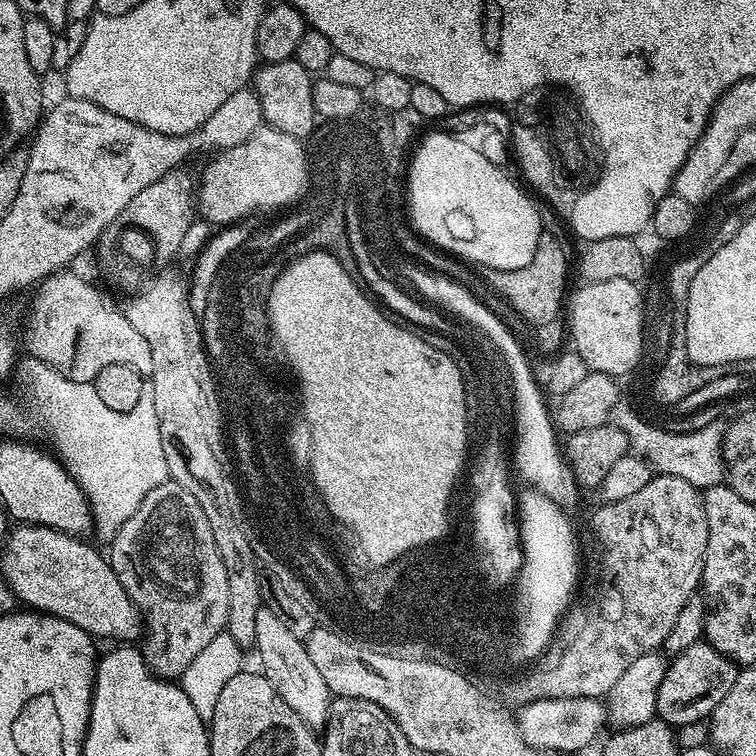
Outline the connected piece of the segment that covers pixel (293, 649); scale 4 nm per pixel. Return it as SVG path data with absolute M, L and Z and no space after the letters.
M263 606L258 610L258 618L254 618L254 632L254 652L260 655L262 674L272 683L274 690L278 690L282 702L286 702L286 706L290 706L290 710L294 710L294 714L298 714L298 718L302 718L308 728L323 729L328 722L328 711L332 708L334 697L322 674L315 668L307 643L290 634L290 629Z

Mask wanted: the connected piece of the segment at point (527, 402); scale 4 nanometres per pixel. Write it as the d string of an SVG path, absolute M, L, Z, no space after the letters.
M524 380L524 390L520 386L520 398L518 396L518 428L520 428L520 442L518 442L518 466L522 470L522 474L532 480L545 496L552 499L556 505L563 510L570 512L578 502L578 494L580 494L579 485L573 478L573 472L569 469L567 461L560 451L560 442L558 432L548 405L545 395L536 396L534 392L530 392L530 382Z

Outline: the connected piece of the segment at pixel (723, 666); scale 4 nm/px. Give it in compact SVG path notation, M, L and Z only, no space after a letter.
M707 640L694 642L694 646L689 646L682 650L682 654L668 660L662 686L658 686L657 717L673 726L708 720L718 702L730 694L737 671L738 665L730 658L718 654L718 650L714 650L714 646L710 646Z

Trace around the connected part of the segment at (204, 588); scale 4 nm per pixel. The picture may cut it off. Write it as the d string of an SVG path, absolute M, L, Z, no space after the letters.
M169 482L150 490L150 494L146 494L146 498L142 498L142 506L138 506L138 510L134 510L134 514L130 514L130 518L126 518L122 530L118 530L118 534L111 540L110 548L112 548L112 552L110 551L110 563L114 574L118 574L118 582L122 582L126 594L130 594L134 606L144 619L144 632L146 635L142 640L142 651L144 660L148 664L148 669L158 677L175 681L184 673L186 666L190 666L190 662L194 662L194 658L198 658L198 653L214 638L218 638L218 634L228 627L230 586L226 582L226 566L222 566L222 554L218 554L218 546L214 546L214 534L210 530L210 522L206 522L206 514L202 514L202 506L198 506L198 501L194 499L194 494L182 490L182 486Z

